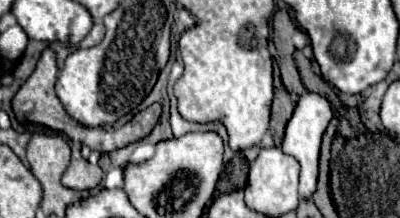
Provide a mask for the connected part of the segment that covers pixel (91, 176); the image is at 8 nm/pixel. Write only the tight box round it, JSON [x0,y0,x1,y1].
[63,140,103,190]

